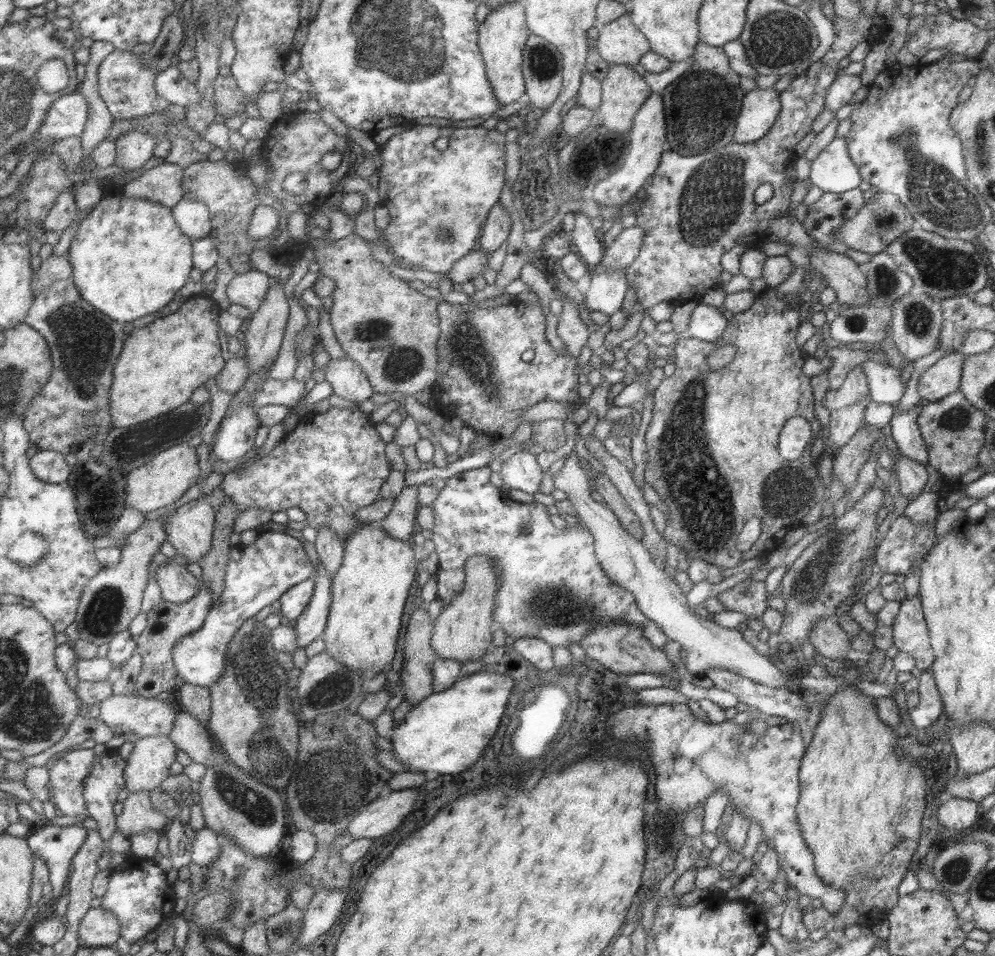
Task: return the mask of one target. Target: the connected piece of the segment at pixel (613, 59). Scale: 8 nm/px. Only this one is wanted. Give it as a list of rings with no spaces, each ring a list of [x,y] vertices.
[[[625,12],[609,24],[598,26],[596,49],[611,65],[632,65],[638,64],[650,46],[641,31],[634,27],[630,14]]]

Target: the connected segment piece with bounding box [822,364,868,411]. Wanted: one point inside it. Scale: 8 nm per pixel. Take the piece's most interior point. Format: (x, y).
(854, 386)

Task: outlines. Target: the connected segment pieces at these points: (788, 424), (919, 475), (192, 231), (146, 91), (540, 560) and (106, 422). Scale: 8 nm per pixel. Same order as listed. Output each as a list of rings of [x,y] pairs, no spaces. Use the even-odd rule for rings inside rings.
[[[792,416],[785,421],[778,434],[777,450],[782,459],[792,463],[799,458],[811,440],[809,423],[801,416]]]
[[[899,453],[892,467],[898,480],[900,496],[908,502],[917,498],[922,493],[922,486],[927,480],[925,465]]]
[[[184,198],[175,206],[173,214],[182,232],[191,237],[194,242],[212,234],[212,216],[205,202]]]
[[[115,49],[100,66],[100,95],[117,121],[162,113],[170,102],[159,94],[156,80],[159,71],[145,64],[141,55],[133,51]]]
[[[488,466],[475,468],[463,471],[457,476],[453,476],[444,481],[443,488],[438,492],[437,498],[432,502],[431,508],[433,509],[434,521],[433,526],[430,528],[430,540],[434,543],[435,556],[438,558],[434,578],[436,582],[436,597],[443,605],[449,604],[453,597],[457,596],[461,589],[464,587],[464,566],[467,559],[471,556],[486,556],[494,564],[494,572],[498,574],[497,592],[494,594],[494,607],[492,608],[492,622],[493,629],[501,628],[506,636],[511,636],[513,639],[521,638],[523,636],[532,636],[544,640],[551,648],[555,646],[567,647],[573,642],[578,643],[582,636],[591,632],[596,626],[606,624],[606,622],[628,622],[629,624],[636,624],[642,628],[644,637],[652,643],[655,648],[663,649],[667,644],[668,638],[663,634],[663,631],[652,620],[649,620],[638,608],[633,594],[625,590],[622,586],[615,584],[601,568],[596,554],[594,553],[594,538],[591,536],[589,529],[585,523],[575,523],[574,525],[566,524],[564,528],[556,528],[549,521],[547,507],[543,504],[532,501],[530,503],[521,503],[513,501],[501,489],[492,486],[489,481],[489,474],[491,470]]]
[[[74,278],[55,281],[34,299],[25,323],[43,333],[52,349],[52,379],[31,401],[24,425],[38,450],[53,450],[67,456],[87,442],[104,444],[114,429],[112,386],[116,364],[124,350],[123,323],[95,308],[81,296]]]

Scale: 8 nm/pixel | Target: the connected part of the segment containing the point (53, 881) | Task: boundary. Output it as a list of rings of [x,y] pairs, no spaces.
[[[82,825],[73,826],[45,826],[41,829],[35,830],[33,834],[28,838],[28,843],[32,848],[32,851],[36,856],[41,857],[49,865],[50,868],[50,885],[52,886],[52,901],[46,904],[46,911],[43,908],[40,909],[38,914],[33,920],[33,924],[54,915],[55,903],[63,894],[68,892],[68,882],[70,881],[70,875],[72,874],[73,868],[72,863],[74,862],[75,856],[80,851],[80,848],[84,846],[85,840],[88,839],[90,831],[84,828]]]

